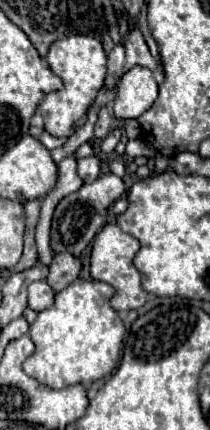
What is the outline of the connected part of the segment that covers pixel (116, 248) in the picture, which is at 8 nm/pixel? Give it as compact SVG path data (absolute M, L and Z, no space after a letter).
M107 224L93 240L91 258L89 258L89 272L91 272L93 280L107 282L115 288L115 294L111 298L111 306L117 312L141 308L147 300L147 292L141 288L141 274L133 266L133 256L137 254L137 250L139 250L139 242L133 236L125 234L117 224Z

